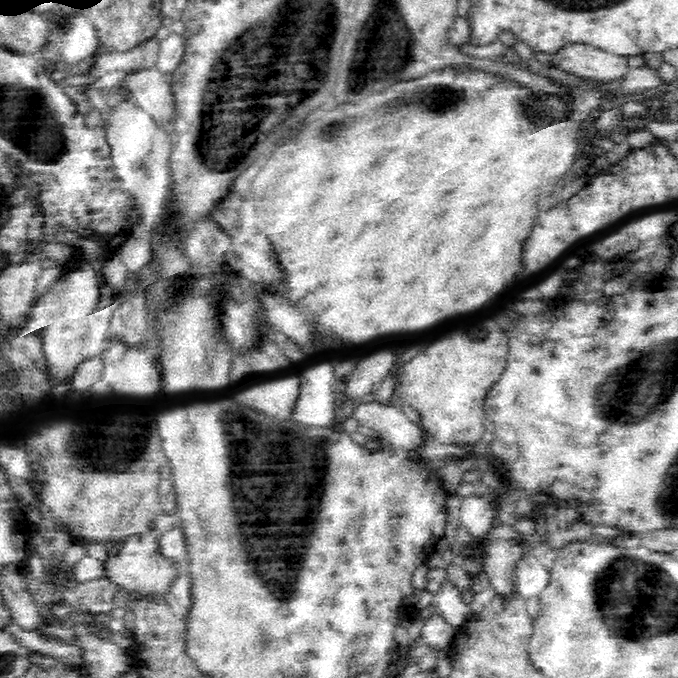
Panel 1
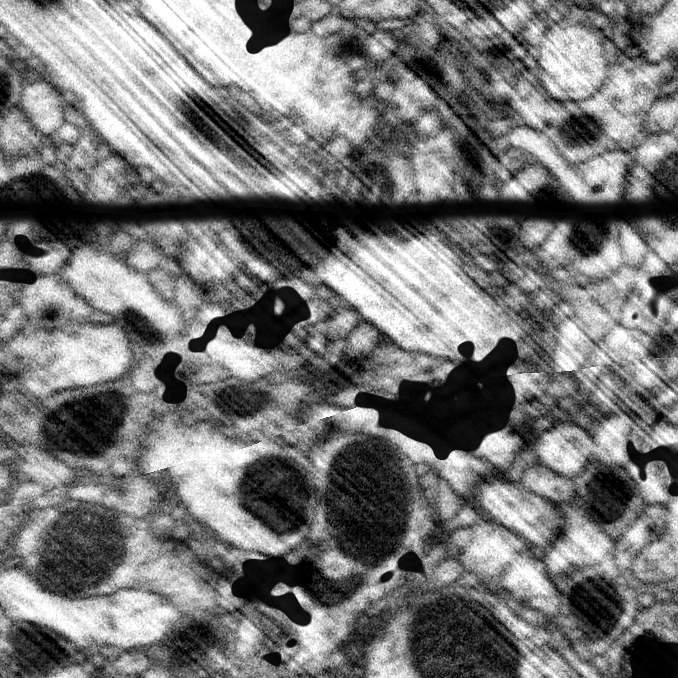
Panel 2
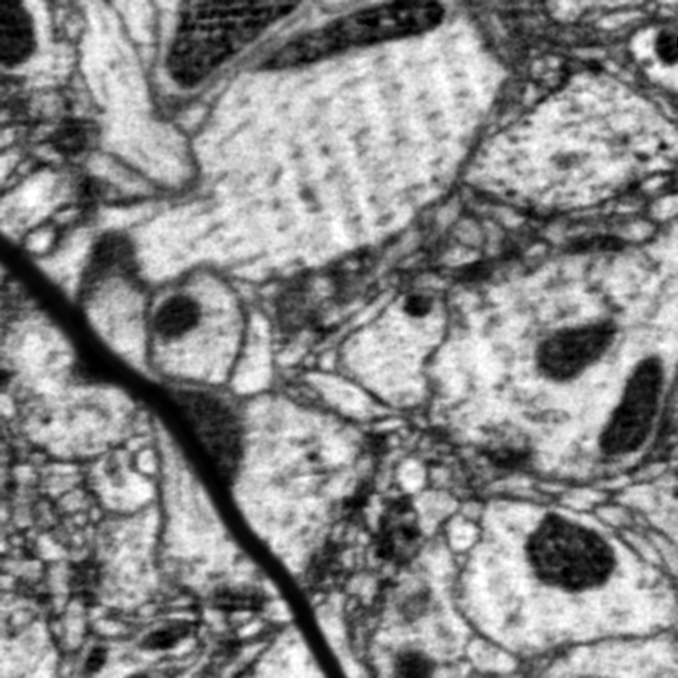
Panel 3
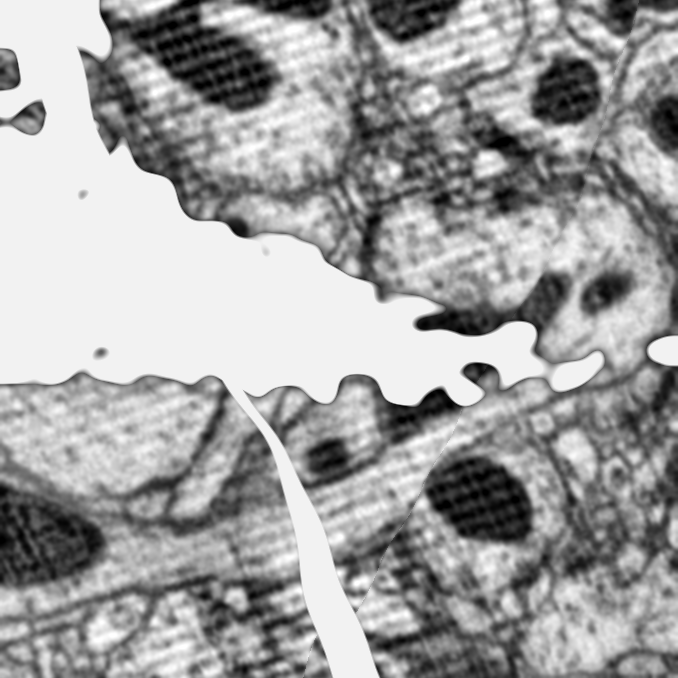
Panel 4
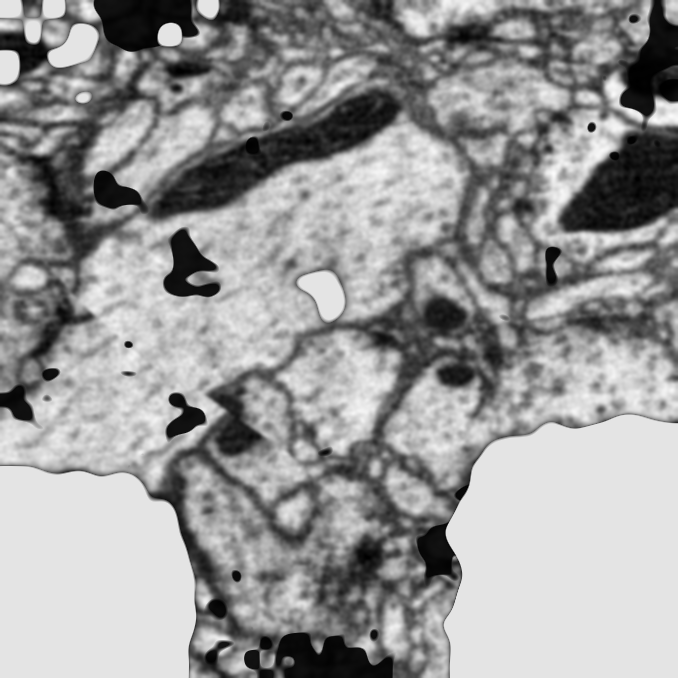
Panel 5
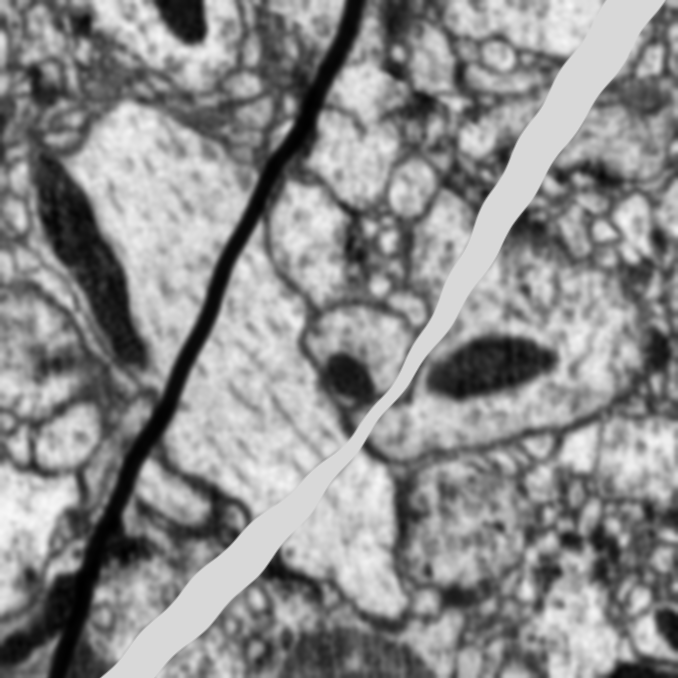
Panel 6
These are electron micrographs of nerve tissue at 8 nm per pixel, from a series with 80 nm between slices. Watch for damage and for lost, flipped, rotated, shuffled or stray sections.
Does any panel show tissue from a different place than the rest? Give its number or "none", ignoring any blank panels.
2

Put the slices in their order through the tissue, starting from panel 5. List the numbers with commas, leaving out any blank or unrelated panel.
5, 6, 3, 1, 4

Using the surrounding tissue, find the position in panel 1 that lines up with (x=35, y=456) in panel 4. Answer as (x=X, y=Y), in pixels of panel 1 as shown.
(x=320, y=141)

